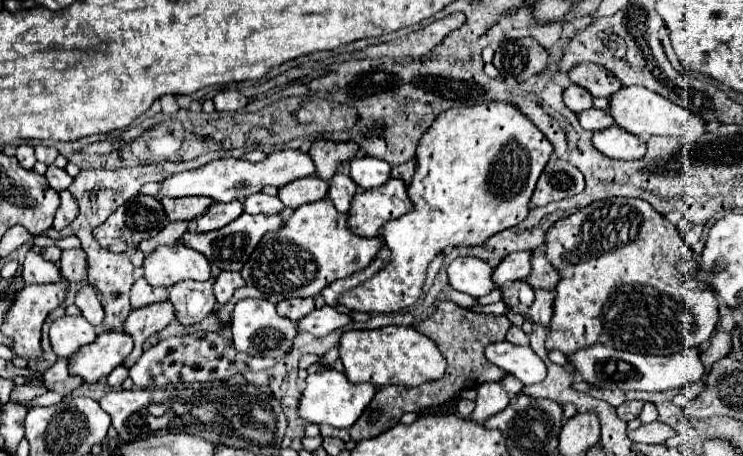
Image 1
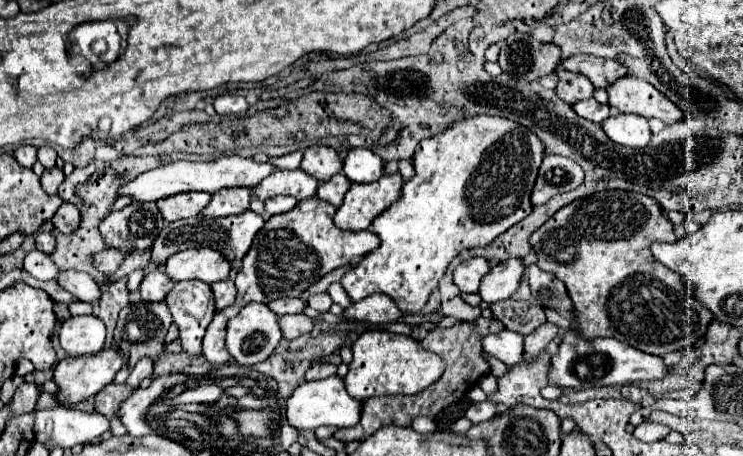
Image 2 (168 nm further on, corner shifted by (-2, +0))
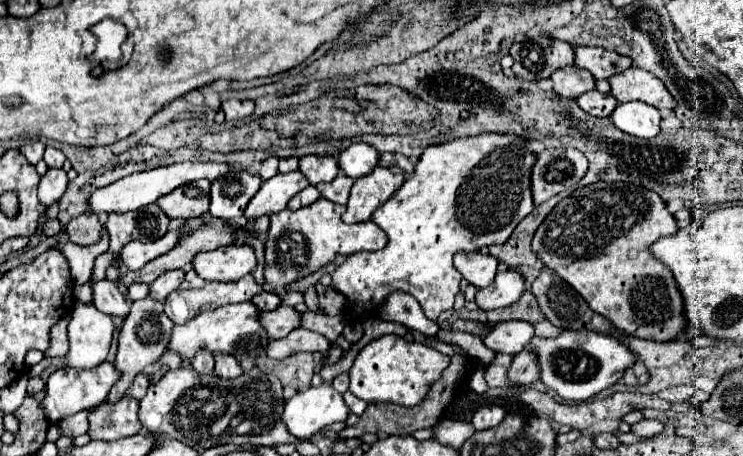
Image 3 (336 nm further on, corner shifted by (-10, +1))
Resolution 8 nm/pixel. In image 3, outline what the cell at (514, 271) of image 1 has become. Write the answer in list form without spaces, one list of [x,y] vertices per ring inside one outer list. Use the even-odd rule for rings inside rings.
[[[507,270],[503,274],[497,274],[493,284],[487,288],[477,290],[477,306],[481,310],[493,310],[493,308],[501,308],[501,306],[509,306],[513,302],[519,300],[519,296],[523,294],[525,286],[523,286],[523,278],[517,270]]]

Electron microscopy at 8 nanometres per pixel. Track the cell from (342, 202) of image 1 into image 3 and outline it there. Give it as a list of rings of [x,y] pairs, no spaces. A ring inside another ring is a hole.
[[[339,174],[335,180],[331,180],[327,184],[317,184],[317,190],[323,194],[323,198],[327,198],[331,202],[347,204],[351,186],[353,186],[353,178],[347,178],[345,174]]]

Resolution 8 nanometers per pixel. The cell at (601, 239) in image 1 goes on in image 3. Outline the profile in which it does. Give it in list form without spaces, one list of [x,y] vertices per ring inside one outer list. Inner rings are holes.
[[[595,182],[575,190],[547,214],[535,232],[531,248],[547,268],[567,280],[567,284],[571,284],[597,314],[611,320],[615,328],[629,336],[667,342],[683,334],[687,318],[683,318],[683,298],[675,286],[673,274],[659,260],[651,258],[649,246],[661,236],[671,236],[677,230],[673,214],[657,192],[625,182]]]

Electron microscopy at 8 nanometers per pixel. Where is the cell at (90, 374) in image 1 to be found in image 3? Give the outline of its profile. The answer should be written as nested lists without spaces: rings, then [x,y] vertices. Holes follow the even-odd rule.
[[[103,362],[95,370],[71,370],[71,368],[63,366],[49,376],[47,386],[45,386],[45,398],[41,400],[41,408],[43,408],[45,416],[49,418],[49,422],[55,424],[65,416],[99,406],[107,398],[111,386],[117,380],[119,380],[119,372],[115,370],[115,366],[111,362]]]

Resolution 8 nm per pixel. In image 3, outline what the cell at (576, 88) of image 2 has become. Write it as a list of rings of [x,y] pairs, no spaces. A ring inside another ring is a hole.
[[[579,66],[559,68],[551,74],[551,80],[553,80],[553,90],[565,98],[577,98],[583,92],[595,90],[595,78]]]

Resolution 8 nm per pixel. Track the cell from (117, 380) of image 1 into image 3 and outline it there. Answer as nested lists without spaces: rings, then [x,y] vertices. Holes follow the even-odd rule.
[[[123,396],[115,404],[101,404],[91,412],[89,438],[91,440],[119,440],[141,432],[137,416],[139,402]]]

